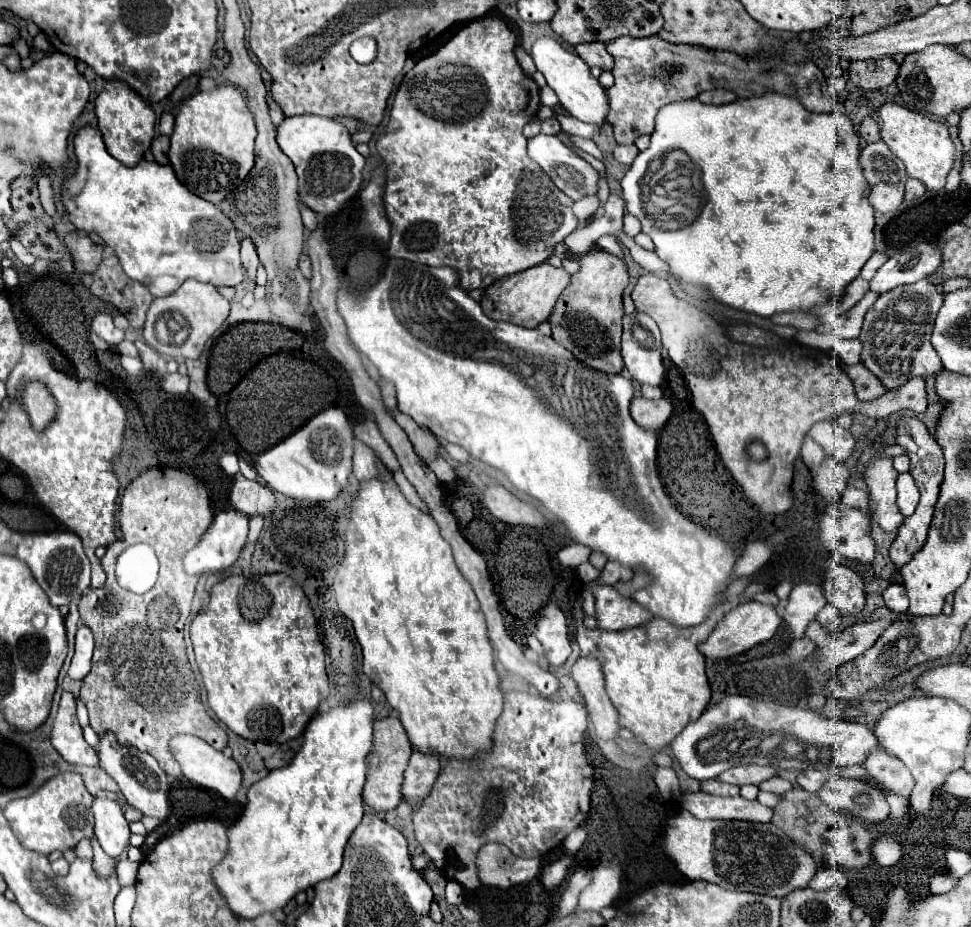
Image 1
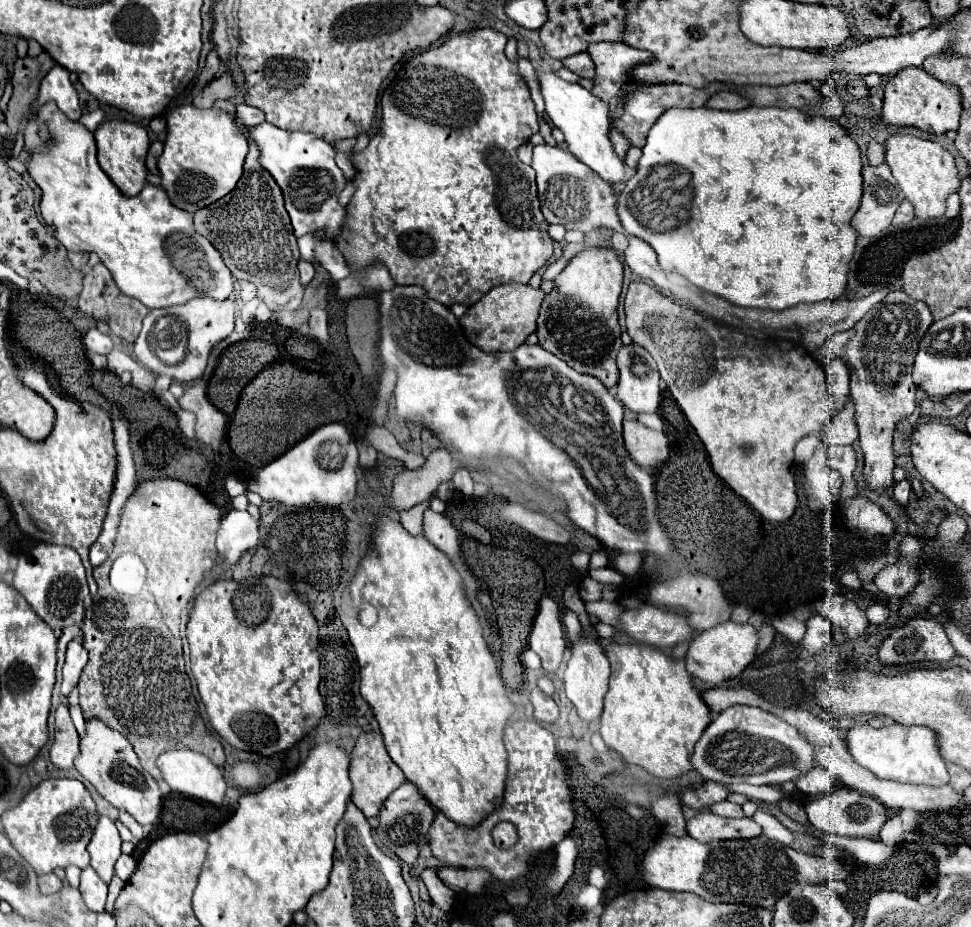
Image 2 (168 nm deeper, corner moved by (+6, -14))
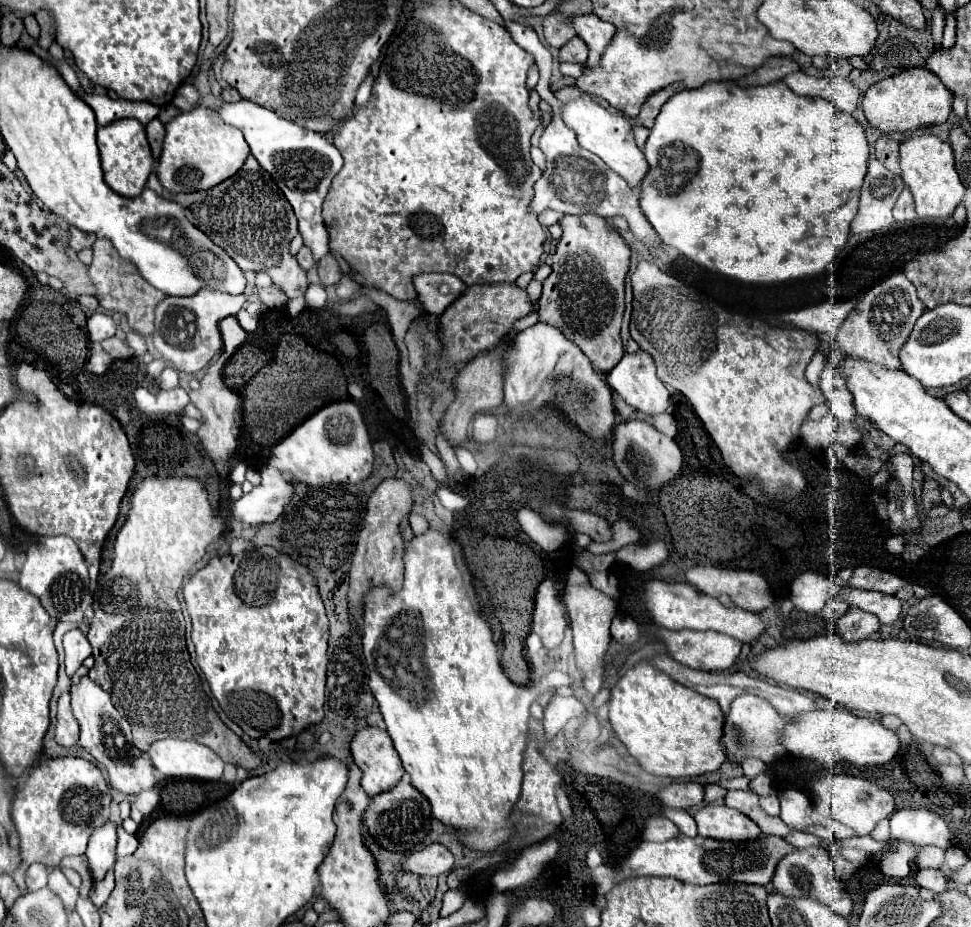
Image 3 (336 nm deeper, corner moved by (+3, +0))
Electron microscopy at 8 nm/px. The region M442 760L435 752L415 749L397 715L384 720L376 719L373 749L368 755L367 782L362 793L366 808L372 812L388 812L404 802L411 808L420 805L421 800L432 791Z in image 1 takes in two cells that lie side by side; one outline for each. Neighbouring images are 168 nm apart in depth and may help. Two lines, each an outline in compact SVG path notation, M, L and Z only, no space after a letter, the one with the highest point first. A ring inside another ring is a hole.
M397 715L394 718L376 719L374 723L374 739L371 755L368 755L367 782L362 797L366 808L372 812L388 812L404 804L402 786L404 785L405 770L410 761L412 746L406 729Z
M412 749L402 786L403 799L409 807L420 805L421 800L432 791L442 760L443 758L435 752L427 753Z

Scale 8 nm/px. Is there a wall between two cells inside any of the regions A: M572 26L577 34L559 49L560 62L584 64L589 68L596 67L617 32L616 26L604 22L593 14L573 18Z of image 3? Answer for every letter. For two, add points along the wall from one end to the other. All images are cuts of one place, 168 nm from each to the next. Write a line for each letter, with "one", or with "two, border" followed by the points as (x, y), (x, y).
A: two, border (576, 37), (580, 37), (588, 47), (586, 64)

